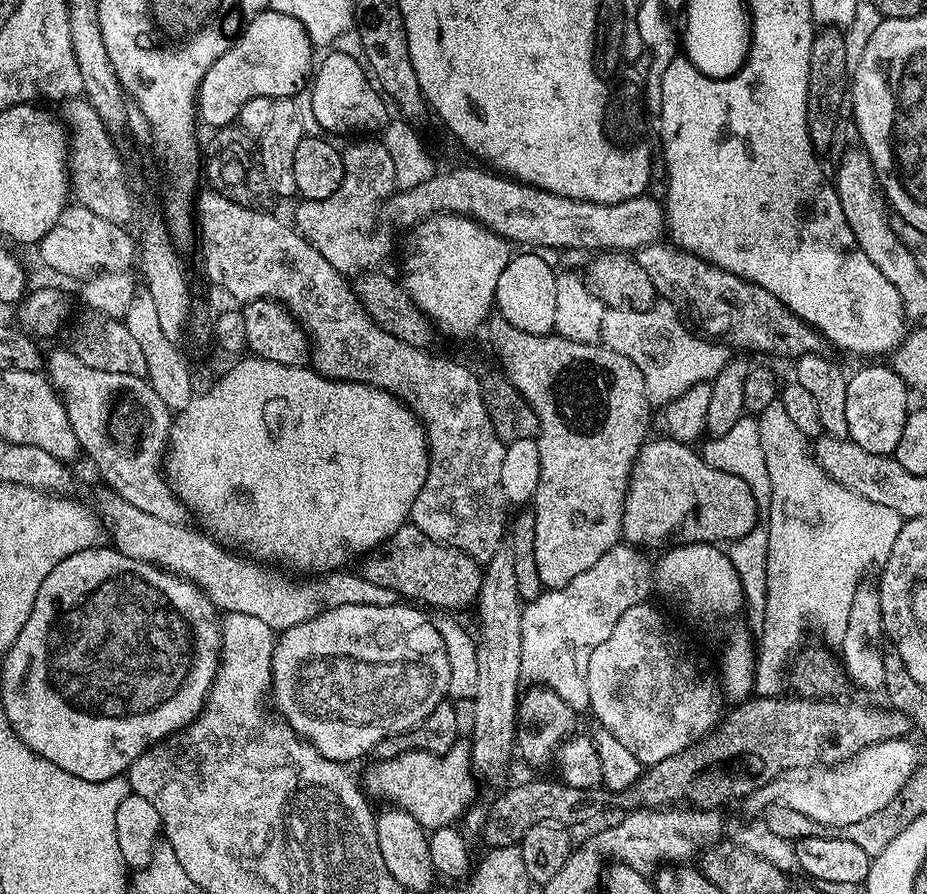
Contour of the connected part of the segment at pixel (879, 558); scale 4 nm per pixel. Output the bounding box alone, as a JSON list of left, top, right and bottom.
[754,399,902,696]

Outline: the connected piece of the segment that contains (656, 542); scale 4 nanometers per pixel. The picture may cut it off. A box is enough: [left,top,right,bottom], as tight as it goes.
[620,438,758,549]

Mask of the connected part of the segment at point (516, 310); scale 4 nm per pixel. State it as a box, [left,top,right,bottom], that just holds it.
[495,250,557,336]

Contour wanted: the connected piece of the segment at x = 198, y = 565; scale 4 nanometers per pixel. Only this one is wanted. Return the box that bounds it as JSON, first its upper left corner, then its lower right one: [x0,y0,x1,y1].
[108,495,307,633]

